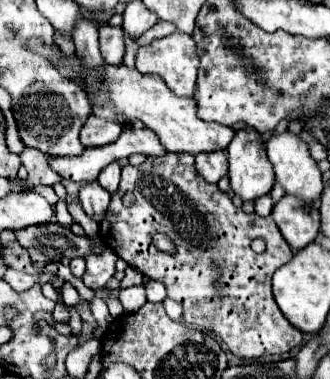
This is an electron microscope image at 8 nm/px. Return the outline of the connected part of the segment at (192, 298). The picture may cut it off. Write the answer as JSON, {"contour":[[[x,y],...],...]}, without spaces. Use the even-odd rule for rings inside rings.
{"contour":[[[167,152],[159,158],[147,156],[141,166],[123,166],[119,190],[111,196],[109,210],[99,220],[99,240],[143,276],[163,282],[167,288],[167,296],[183,306],[183,320],[191,328],[217,334],[227,344],[229,352],[237,358],[285,354],[301,344],[303,334],[283,316],[271,292],[273,272],[293,256],[283,234],[279,232],[271,216],[263,218],[255,212],[247,214],[243,212],[243,208],[235,208],[229,194],[221,192],[217,184],[205,182],[197,174],[195,158],[191,154]],[[127,190],[133,190],[135,194],[135,204],[129,208],[121,204],[121,196]],[[157,232],[167,234],[175,242],[177,256],[165,254],[153,246],[153,234]],[[259,236],[267,242],[267,250],[263,254],[255,254],[251,250],[251,240]]]}

